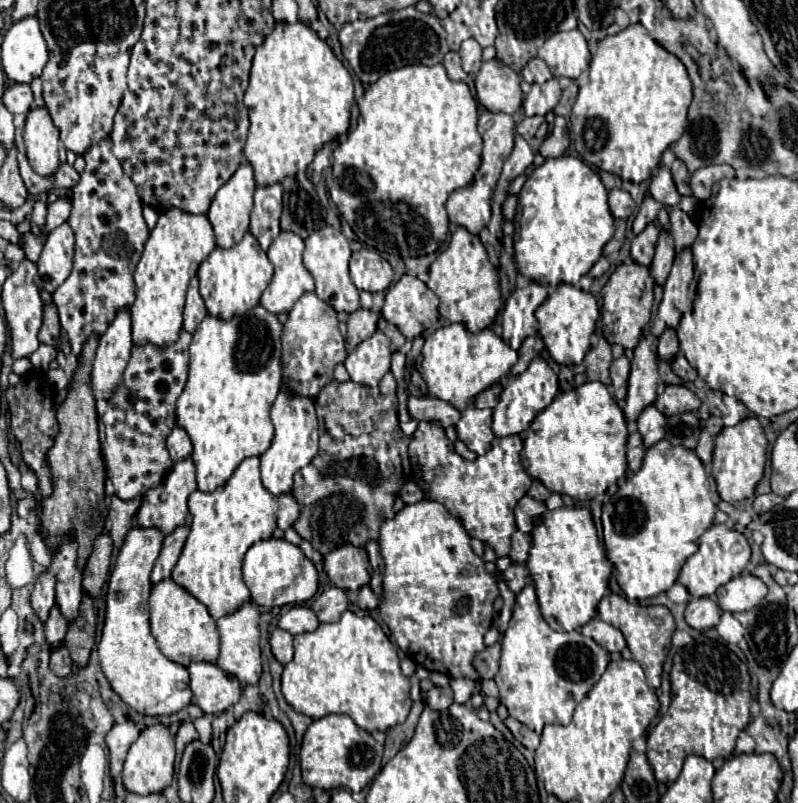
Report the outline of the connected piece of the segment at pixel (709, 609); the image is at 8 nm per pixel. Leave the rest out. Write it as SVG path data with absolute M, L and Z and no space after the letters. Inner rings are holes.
M694 598L686 606L686 622L694 630L714 628L720 620L720 608L712 598Z

